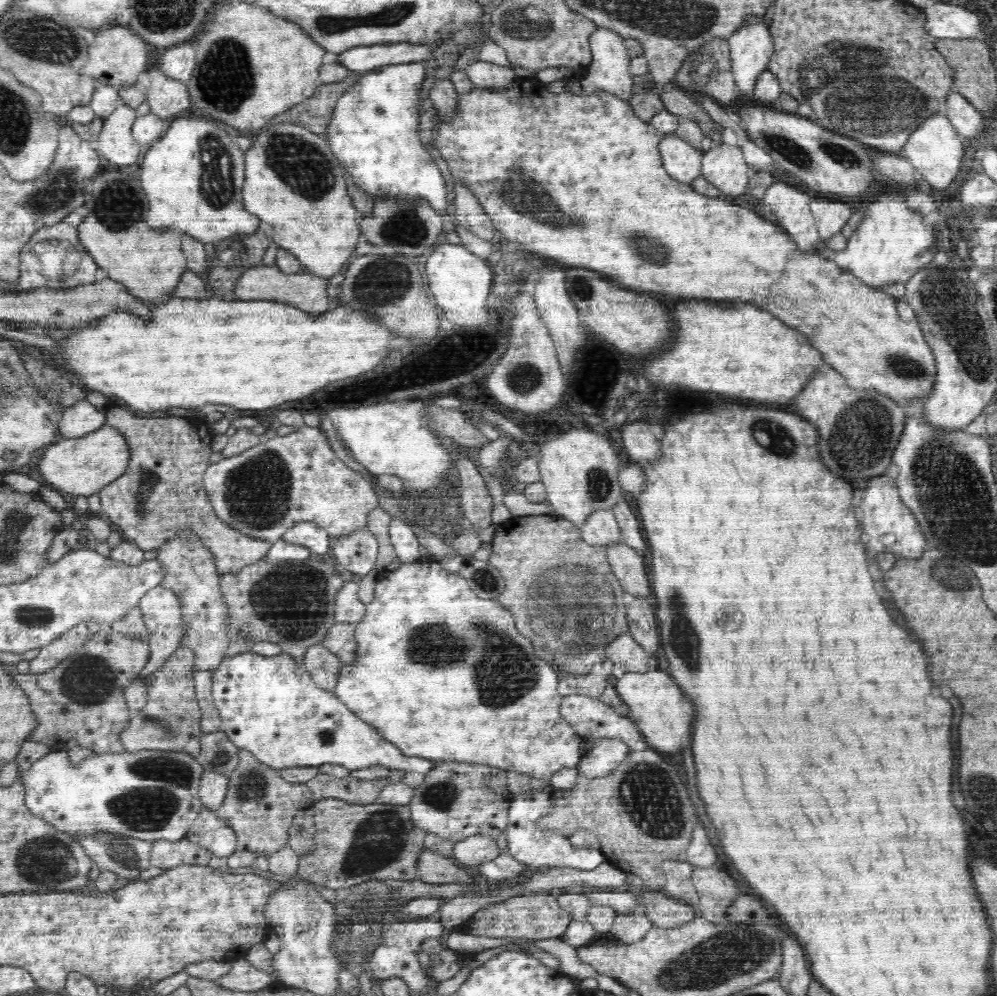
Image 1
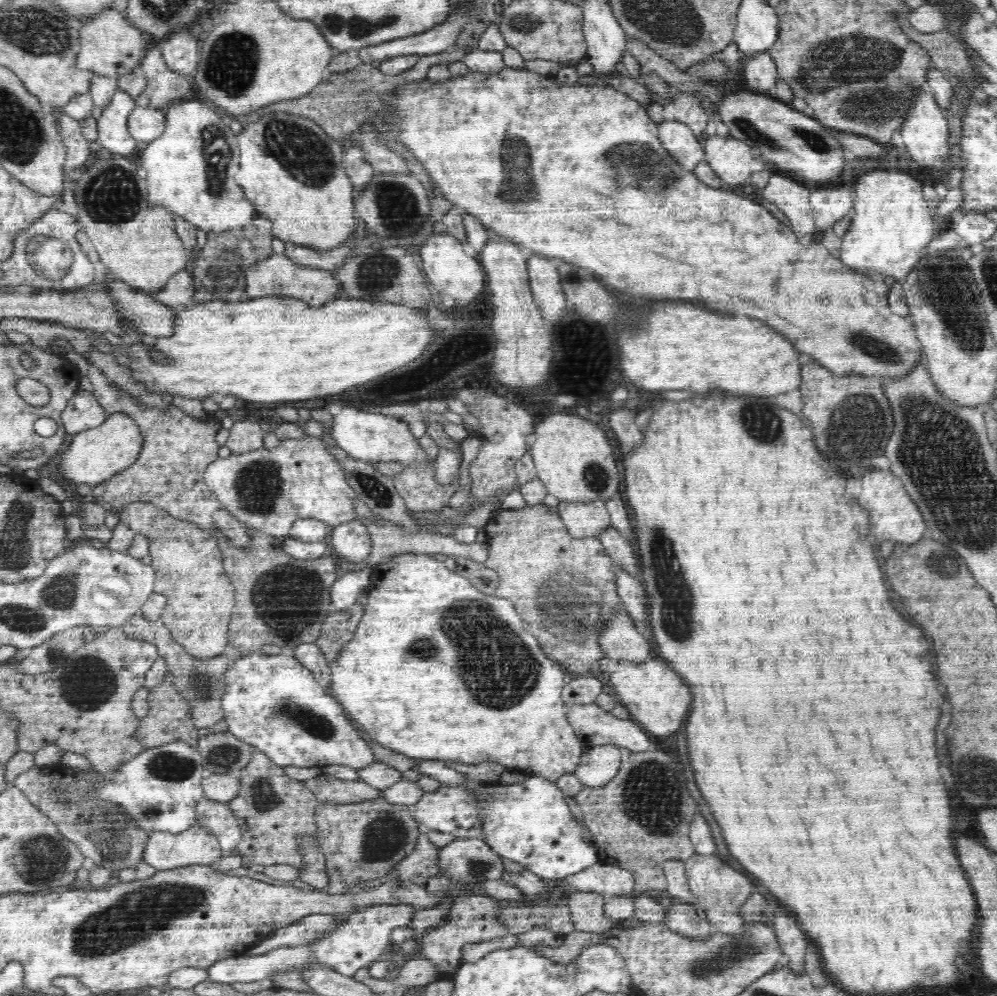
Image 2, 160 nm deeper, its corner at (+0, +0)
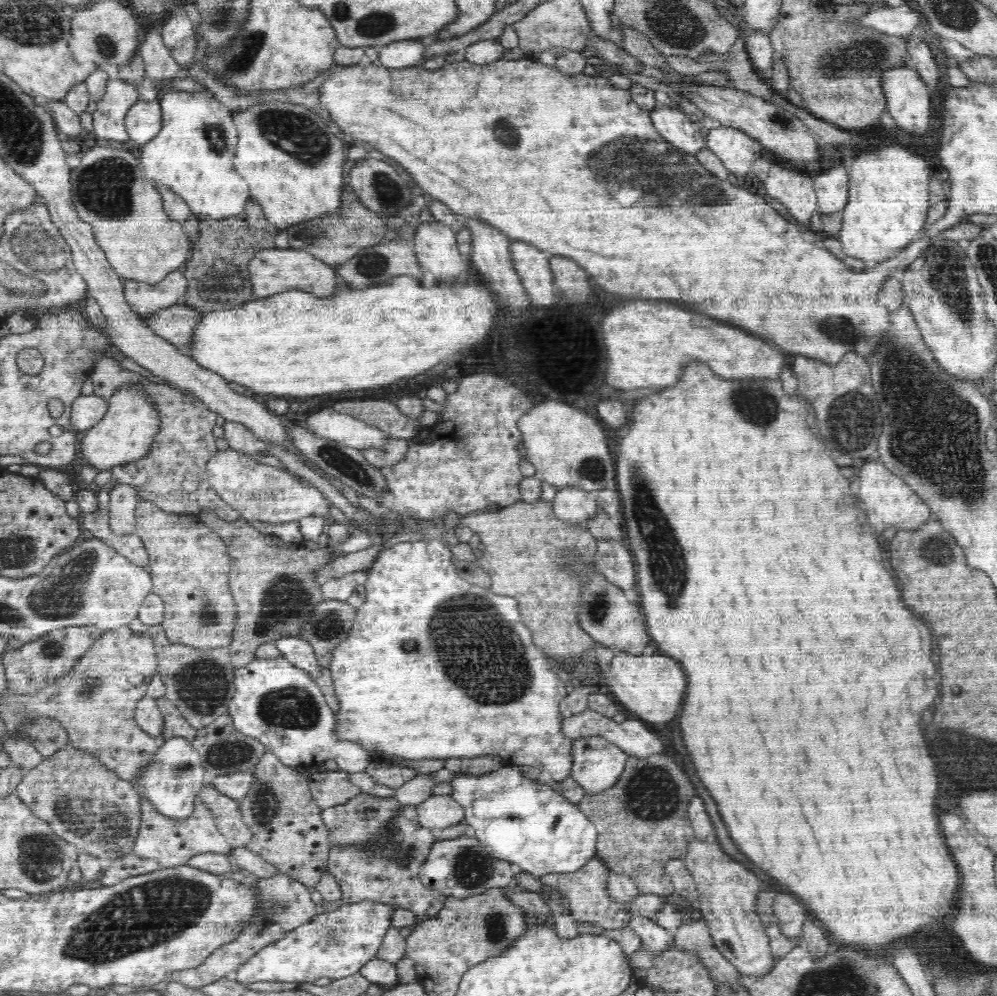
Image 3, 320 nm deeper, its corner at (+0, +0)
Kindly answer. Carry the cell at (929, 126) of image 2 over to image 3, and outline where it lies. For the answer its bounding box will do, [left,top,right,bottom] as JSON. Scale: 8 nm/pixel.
[882,67,930,134]

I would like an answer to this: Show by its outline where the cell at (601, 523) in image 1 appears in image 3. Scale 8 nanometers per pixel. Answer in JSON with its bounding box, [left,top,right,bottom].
[553,489,598,526]

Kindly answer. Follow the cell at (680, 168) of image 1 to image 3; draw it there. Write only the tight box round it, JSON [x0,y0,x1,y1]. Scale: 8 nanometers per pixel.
[649,105,706,157]

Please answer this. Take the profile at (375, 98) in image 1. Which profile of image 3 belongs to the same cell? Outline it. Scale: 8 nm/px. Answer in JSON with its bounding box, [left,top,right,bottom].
[378,39,424,68]

